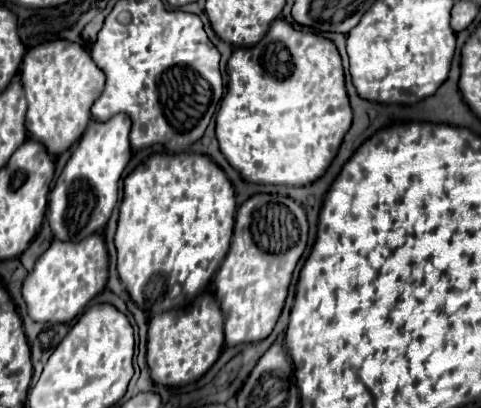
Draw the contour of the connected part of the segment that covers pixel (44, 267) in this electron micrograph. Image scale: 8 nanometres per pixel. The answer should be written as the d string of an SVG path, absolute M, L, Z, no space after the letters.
M91 234L81 242L53 240L23 282L23 300L27 304L29 316L39 322L69 324L85 310L87 302L105 288L107 268L109 256L101 234Z

